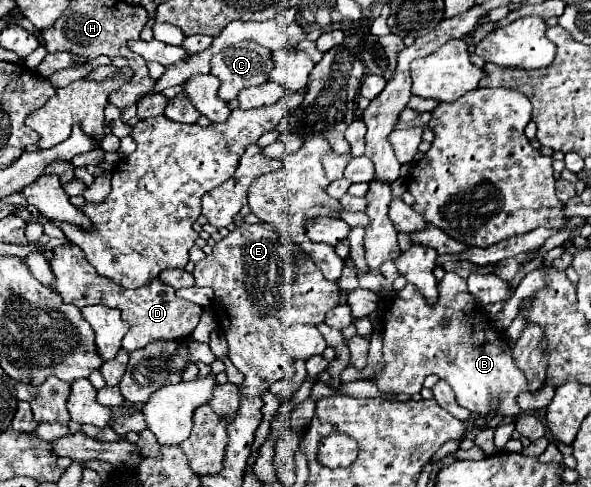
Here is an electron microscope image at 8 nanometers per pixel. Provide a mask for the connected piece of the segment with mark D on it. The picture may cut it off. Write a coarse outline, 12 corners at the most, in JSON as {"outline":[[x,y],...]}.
{"outline":[[76,245],[54,249],[54,289],[76,307],[122,311],[126,351],[186,339],[202,307],[158,277],[124,289]]}

